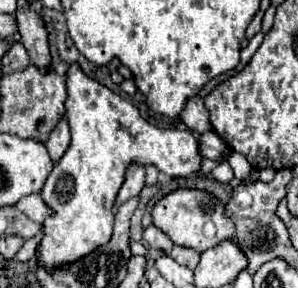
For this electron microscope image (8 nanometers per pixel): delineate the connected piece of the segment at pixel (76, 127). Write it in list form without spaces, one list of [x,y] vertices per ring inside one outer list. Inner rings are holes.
[[[70,64],[66,72],[66,94],[68,96],[64,106],[66,106],[66,120],[70,124],[72,142],[64,152],[64,156],[60,158],[60,162],[54,164],[54,170],[50,172],[42,188],[44,202],[54,210],[54,216],[46,218],[44,222],[44,232],[38,248],[38,258],[46,268],[72,264],[110,240],[112,224],[114,224],[112,204],[116,200],[116,194],[124,182],[130,164],[140,164],[140,166],[154,164],[160,172],[174,178],[174,176],[188,176],[192,172],[198,172],[202,160],[202,156],[198,154],[198,140],[190,130],[158,128],[146,122],[132,102],[112,92],[110,88],[102,86],[100,82],[88,78],[78,64]]]

